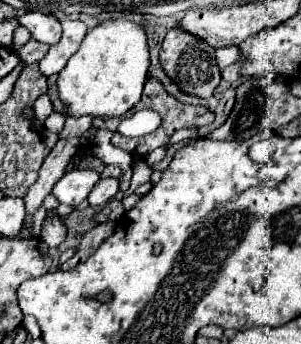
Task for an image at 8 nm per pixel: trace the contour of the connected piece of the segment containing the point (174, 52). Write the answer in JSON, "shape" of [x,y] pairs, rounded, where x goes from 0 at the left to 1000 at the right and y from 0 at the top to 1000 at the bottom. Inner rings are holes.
{"shape":[[[571,81],[532,140],[532,192],[551,221],[598,250],[605,267],[631,279],[698,285],[711,256],[731,244],[731,203],[718,192],[718,151],[698,128],[671,122],[664,110],[605,93],[598,81]]]}

